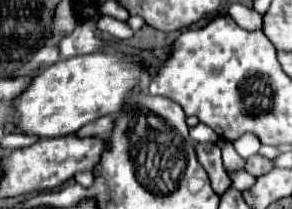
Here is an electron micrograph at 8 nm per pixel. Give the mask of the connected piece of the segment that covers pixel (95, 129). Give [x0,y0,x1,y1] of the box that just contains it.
[75,115,113,139]

